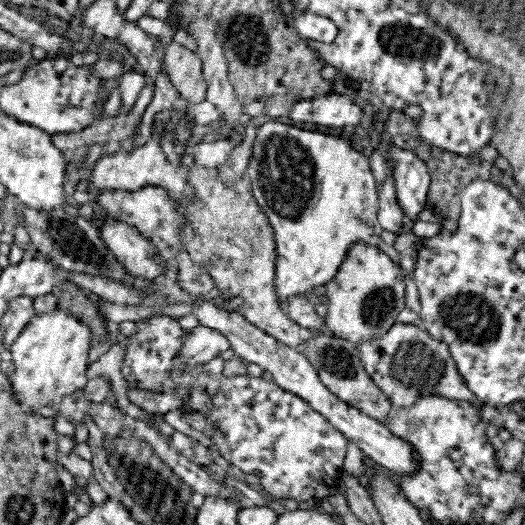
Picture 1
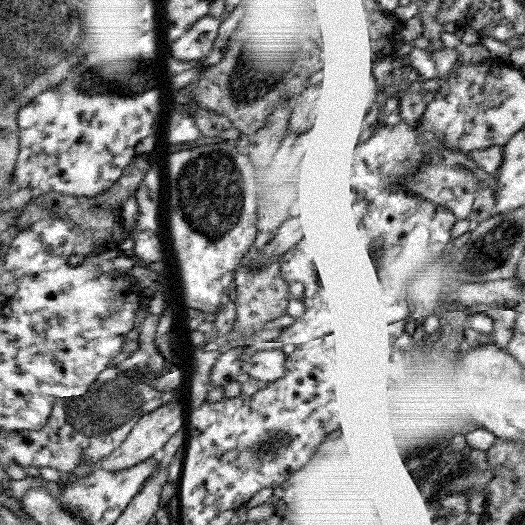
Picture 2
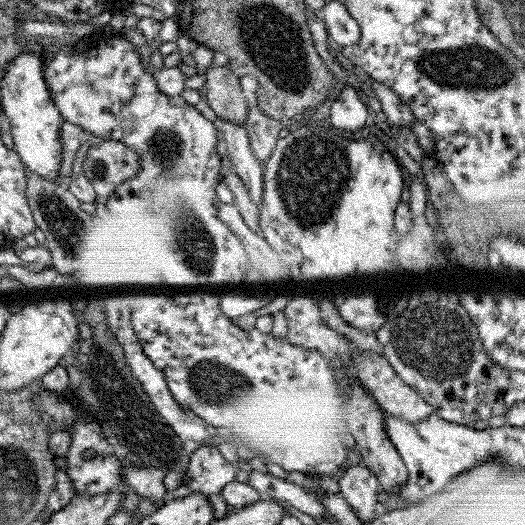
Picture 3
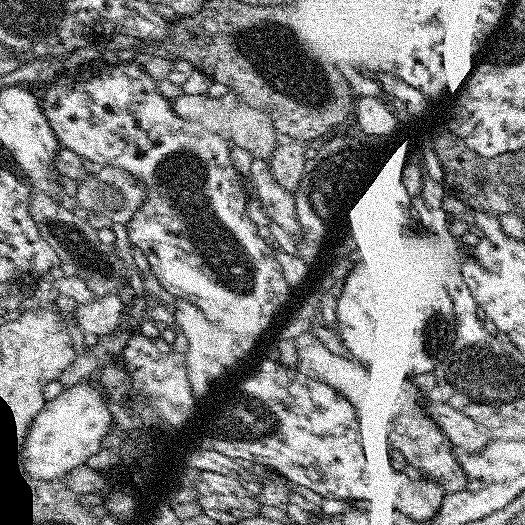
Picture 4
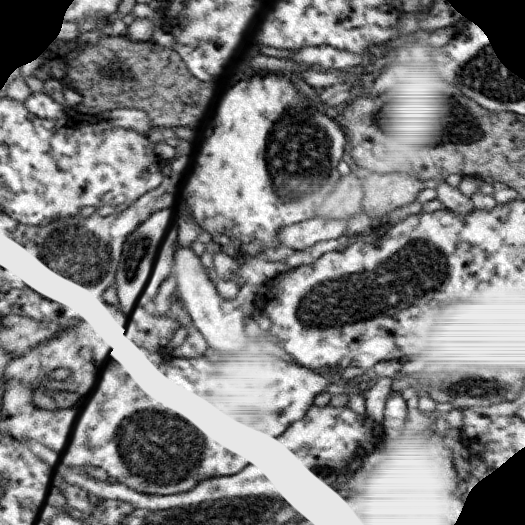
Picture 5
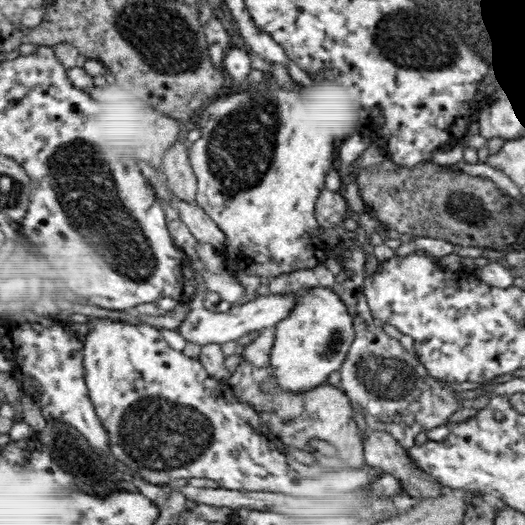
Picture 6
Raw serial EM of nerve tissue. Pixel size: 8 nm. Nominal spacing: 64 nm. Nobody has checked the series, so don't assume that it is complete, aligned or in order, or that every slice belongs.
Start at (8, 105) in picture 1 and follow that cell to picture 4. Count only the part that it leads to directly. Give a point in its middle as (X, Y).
(197, 235)

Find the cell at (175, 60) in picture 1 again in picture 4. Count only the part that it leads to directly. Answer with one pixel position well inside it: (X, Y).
(252, 131)

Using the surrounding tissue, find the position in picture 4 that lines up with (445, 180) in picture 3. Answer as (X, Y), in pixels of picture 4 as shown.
(450, 137)

